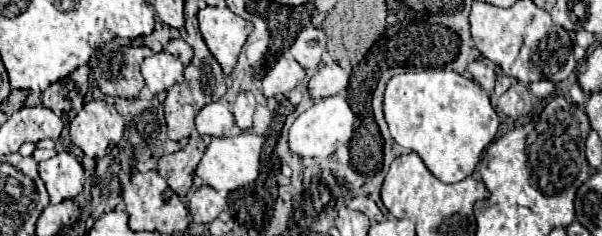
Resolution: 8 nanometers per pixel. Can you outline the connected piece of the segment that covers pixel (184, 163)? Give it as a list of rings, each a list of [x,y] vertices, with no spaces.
[[[193,135],[185,149],[165,155],[159,159],[159,175],[169,183],[169,187],[179,195],[185,197],[193,183],[193,173],[205,153],[205,143],[199,135]]]

